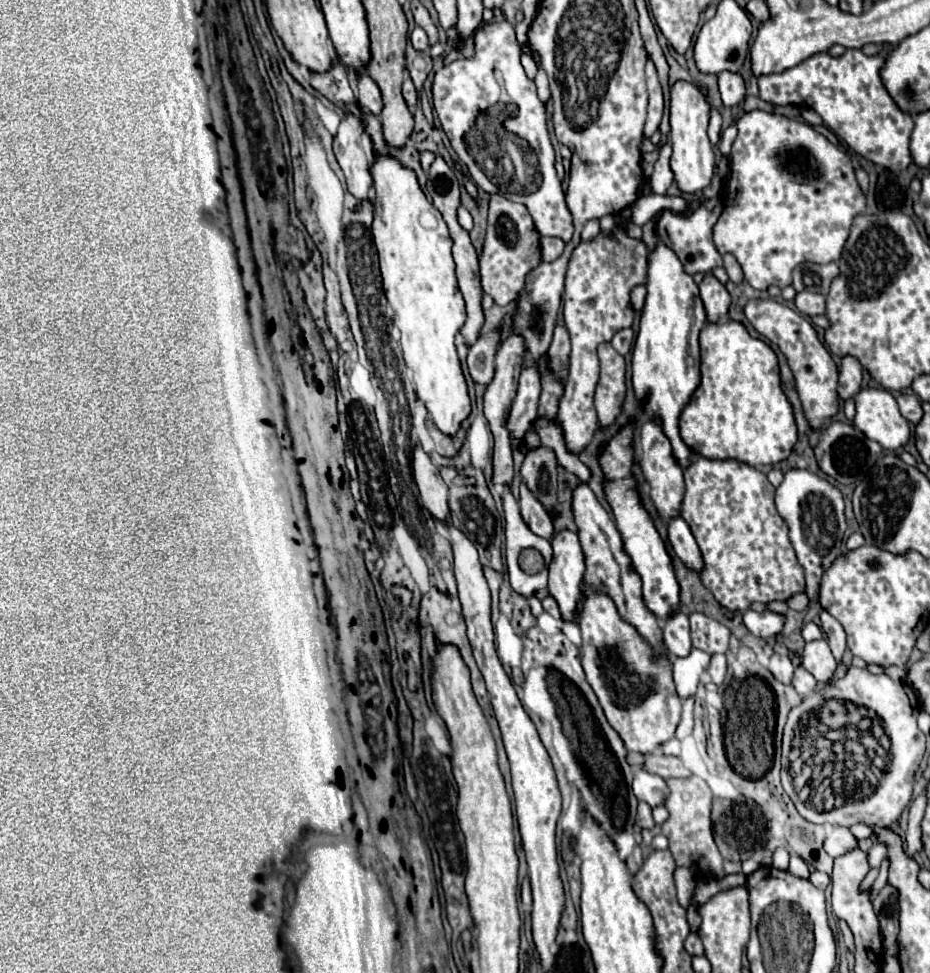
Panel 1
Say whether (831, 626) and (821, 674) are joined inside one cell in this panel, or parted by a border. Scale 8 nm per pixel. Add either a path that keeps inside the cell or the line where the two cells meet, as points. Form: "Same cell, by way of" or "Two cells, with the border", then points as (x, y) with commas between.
Two cells, with the border (825, 637), (827, 643), (829, 644), (829, 647), (831, 648), (833, 657), (838, 662)

